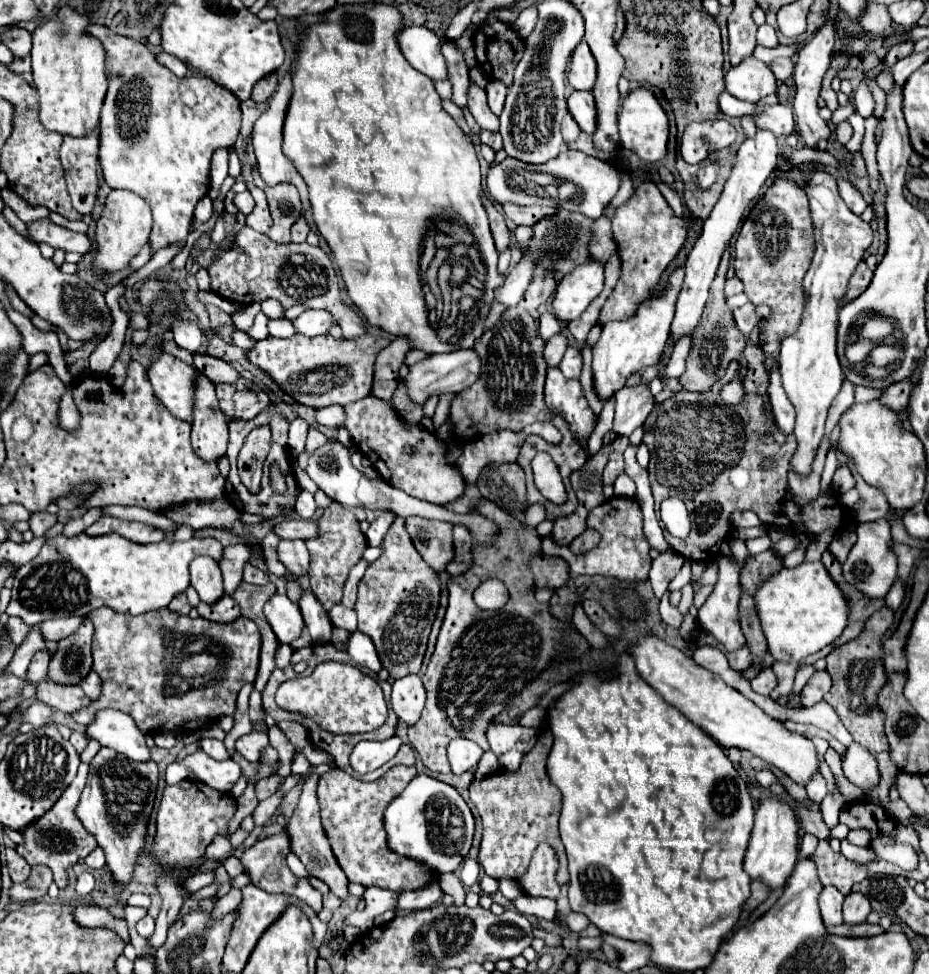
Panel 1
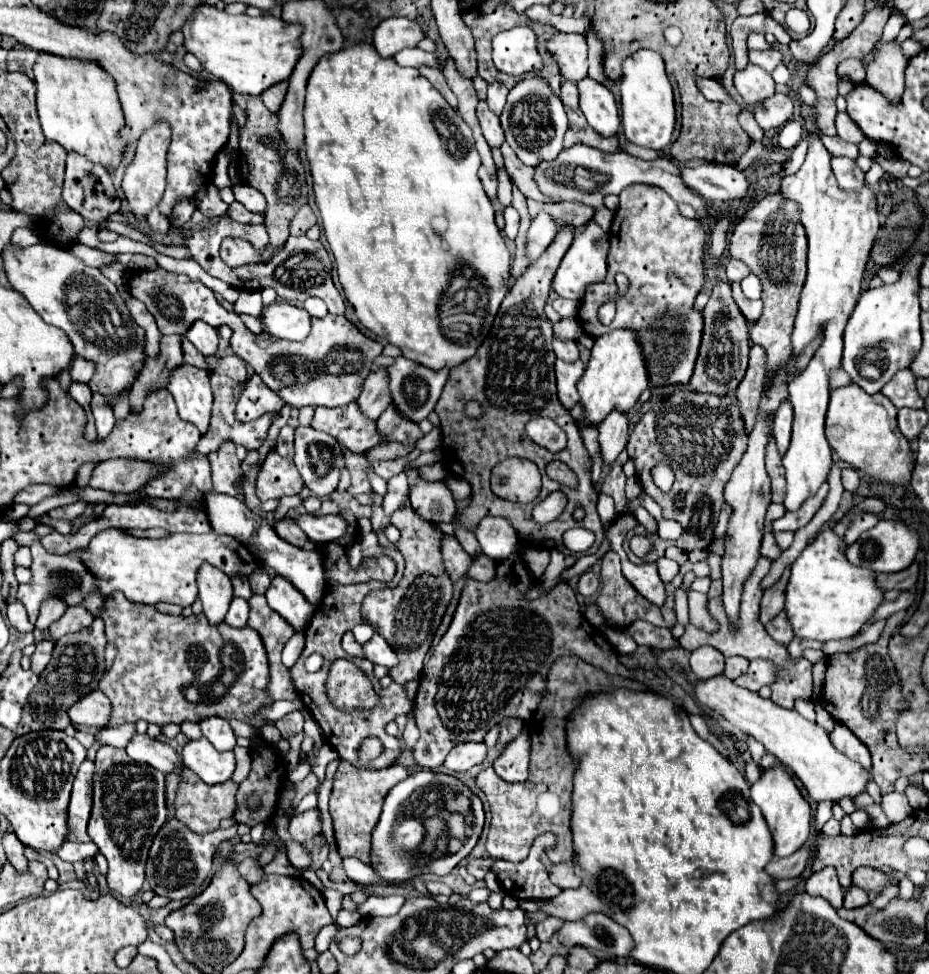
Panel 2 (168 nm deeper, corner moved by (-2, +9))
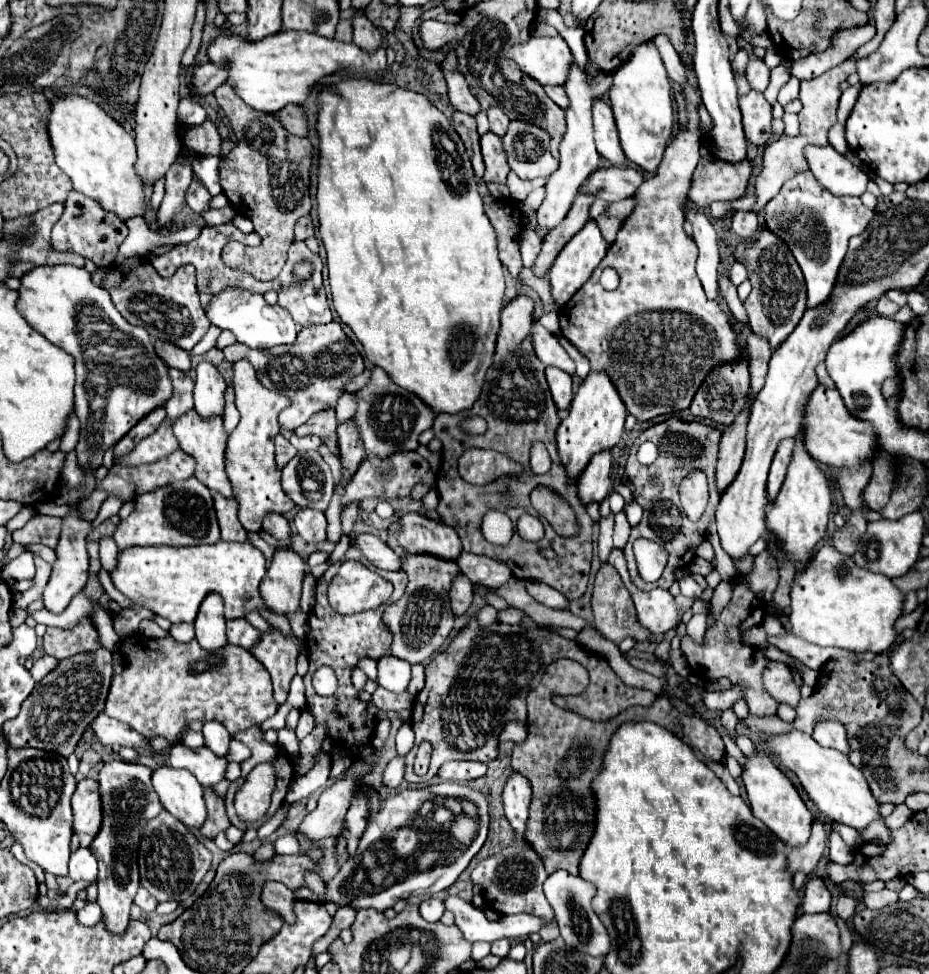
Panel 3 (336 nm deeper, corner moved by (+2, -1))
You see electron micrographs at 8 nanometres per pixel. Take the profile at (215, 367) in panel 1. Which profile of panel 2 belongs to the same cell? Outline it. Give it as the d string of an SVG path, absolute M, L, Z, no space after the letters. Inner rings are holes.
M187 338L181 340L181 348L183 348L183 362L185 364L191 364L191 366L197 366L197 368L207 368L205 356Z

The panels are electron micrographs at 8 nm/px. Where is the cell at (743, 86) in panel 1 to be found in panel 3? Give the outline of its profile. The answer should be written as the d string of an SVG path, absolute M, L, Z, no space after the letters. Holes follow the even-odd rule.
M751 90L745 96L739 96L739 108L743 114L743 128L749 142L763 146L769 142L771 128L771 104L763 98L761 92Z

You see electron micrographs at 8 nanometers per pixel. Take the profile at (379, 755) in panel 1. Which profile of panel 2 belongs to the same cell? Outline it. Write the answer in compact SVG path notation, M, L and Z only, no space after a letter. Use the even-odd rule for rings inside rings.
M367 738L359 750L359 760L361 764L367 764L371 762L373 758L377 758L381 754L381 742L379 738Z

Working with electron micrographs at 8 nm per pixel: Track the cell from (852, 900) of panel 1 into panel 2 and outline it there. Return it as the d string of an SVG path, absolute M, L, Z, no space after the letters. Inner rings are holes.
M851 886L847 892L845 892L845 908L859 908L859 906L865 906L869 902L867 898L867 892L863 888L857 888L857 886Z

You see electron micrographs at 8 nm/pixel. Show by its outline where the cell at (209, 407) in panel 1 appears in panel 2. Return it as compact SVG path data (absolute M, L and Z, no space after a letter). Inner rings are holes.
M227 442L219 452L209 454L209 462L213 468L213 492L235 496L237 500L245 502L245 494L239 484L243 478L243 470L241 460L235 454L235 446Z

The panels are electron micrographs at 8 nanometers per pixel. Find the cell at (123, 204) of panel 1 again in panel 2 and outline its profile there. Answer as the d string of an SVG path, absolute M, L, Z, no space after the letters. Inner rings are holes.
M165 120L153 124L149 130L145 130L137 142L135 158L129 164L125 178L123 178L123 192L127 194L125 198L127 198L129 208L133 210L133 216L137 222L145 220L147 210L155 208L163 196L163 190L165 190L165 156L169 150L169 142L171 142L171 126Z

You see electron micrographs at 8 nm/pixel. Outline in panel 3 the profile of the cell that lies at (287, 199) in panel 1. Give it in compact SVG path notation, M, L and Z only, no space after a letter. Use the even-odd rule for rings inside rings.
M221 84L215 90L215 98L237 136L235 148L229 152L227 160L219 164L223 194L233 204L233 210L247 216L255 232L263 238L255 248L227 244L221 258L229 268L249 272L257 280L273 280L285 266L287 250L293 242L293 224L311 210L309 168L313 146L309 140L289 134L271 114L249 108L229 84Z

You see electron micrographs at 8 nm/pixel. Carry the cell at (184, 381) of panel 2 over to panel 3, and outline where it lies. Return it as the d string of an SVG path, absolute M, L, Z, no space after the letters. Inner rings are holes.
M191 408L191 412L185 412L185 416L179 416L173 424L173 434L179 440L181 450L191 454L197 460L197 470L195 476L211 490L217 490L223 496L231 496L231 484L225 474L225 448L227 448L227 434L223 430L223 420L219 416L213 416L213 420L201 420L197 416L197 410Z

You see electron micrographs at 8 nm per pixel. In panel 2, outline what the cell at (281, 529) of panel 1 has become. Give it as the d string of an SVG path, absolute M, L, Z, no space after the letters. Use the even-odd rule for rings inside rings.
M305 514L305 516L297 518L295 522L315 544L335 542L349 534L349 522L347 522L347 518L341 518L341 516L321 516L321 514L309 516L309 514Z

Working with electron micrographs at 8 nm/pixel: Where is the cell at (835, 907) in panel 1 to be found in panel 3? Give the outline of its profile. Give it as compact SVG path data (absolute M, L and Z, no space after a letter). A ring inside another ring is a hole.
M809 878L805 884L805 894L801 900L801 908L803 912L827 912L831 908L833 896L829 892L829 888L825 886L825 882L821 878Z

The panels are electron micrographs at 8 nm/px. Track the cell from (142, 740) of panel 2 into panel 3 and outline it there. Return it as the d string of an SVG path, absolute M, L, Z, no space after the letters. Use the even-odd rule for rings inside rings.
M159 766L153 770L153 788L161 796L161 802L167 812L171 812L185 826L199 828L205 818L203 786L187 770L173 766Z

